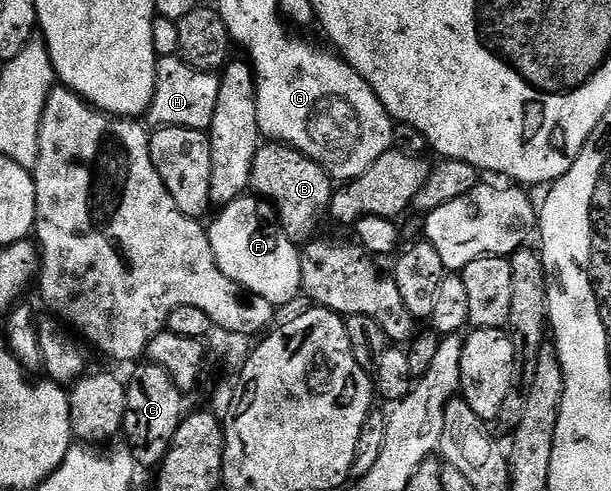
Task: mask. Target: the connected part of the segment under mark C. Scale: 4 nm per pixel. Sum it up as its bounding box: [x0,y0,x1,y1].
[123,362,185,469]

